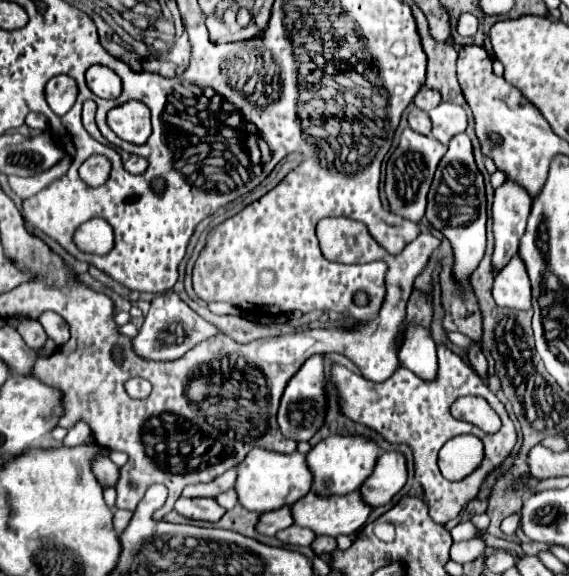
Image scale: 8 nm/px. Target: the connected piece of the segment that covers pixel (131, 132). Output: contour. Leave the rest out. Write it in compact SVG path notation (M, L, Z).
M128 101L108 113L108 125L120 139L144 145L150 137L150 109L140 101Z

